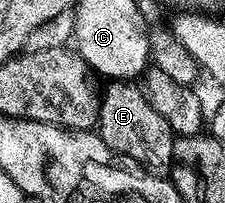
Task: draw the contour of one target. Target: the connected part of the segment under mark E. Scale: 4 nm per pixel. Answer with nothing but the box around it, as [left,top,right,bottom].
[97,81,176,177]

